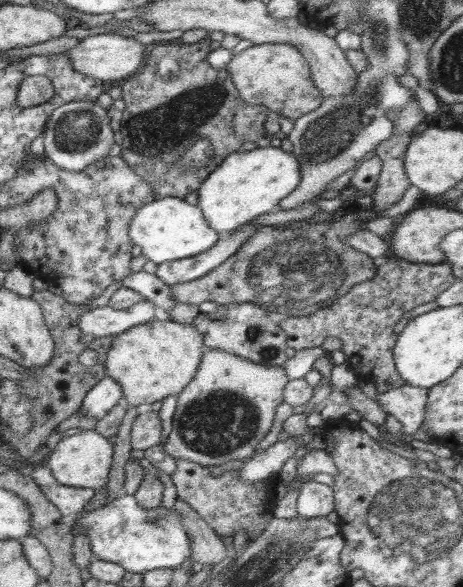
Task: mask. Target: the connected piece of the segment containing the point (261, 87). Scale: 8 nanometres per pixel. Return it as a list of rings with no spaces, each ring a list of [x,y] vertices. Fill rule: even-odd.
[[[288,43],[252,45],[239,54],[232,54],[231,62],[225,68],[242,100],[251,105],[264,105],[287,119],[295,121],[312,113],[323,100],[304,55]]]

